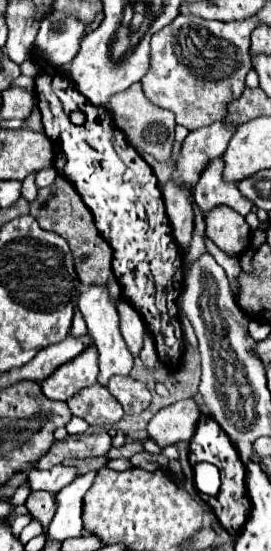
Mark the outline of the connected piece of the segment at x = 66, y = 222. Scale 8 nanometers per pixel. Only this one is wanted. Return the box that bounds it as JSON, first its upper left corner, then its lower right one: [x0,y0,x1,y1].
[30,177,112,285]

